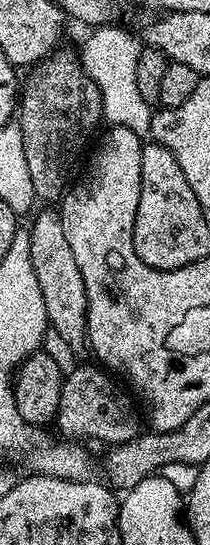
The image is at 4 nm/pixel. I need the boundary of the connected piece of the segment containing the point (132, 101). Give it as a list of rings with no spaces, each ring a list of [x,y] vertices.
[[[106,24],[88,31],[85,43],[79,49],[81,66],[89,73],[91,80],[101,93],[101,112],[109,126],[131,128],[131,132],[142,136],[148,135],[149,125],[154,111],[135,84],[135,68],[139,64],[139,52],[143,48],[140,37],[137,38],[118,24]]]

